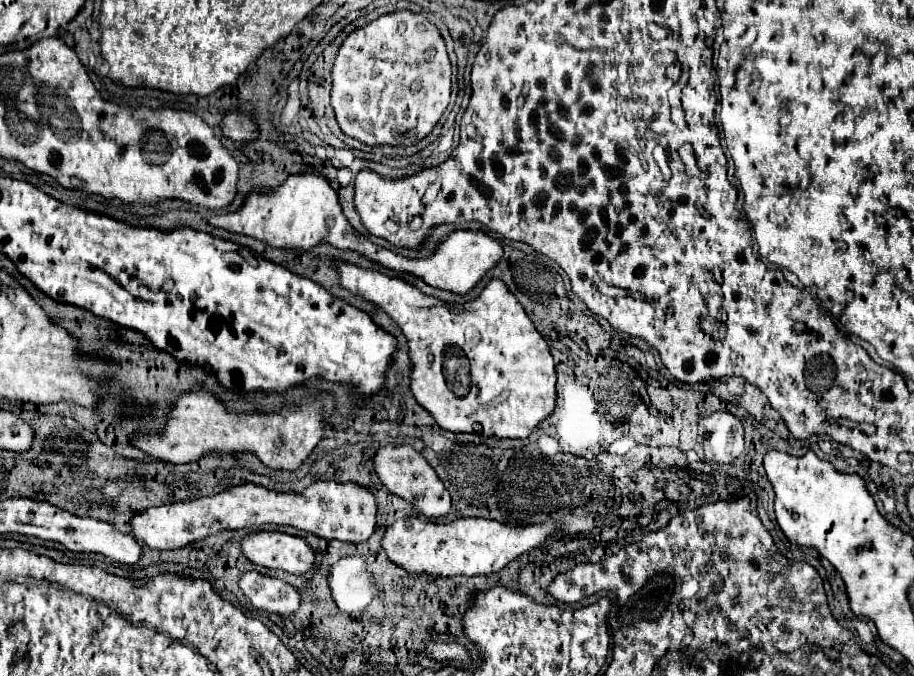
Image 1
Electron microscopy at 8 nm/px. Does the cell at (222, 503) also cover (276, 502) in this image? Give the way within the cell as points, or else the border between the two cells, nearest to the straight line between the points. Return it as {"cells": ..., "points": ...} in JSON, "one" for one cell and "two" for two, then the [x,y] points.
{"cells":"one","points":[[249,505]]}

